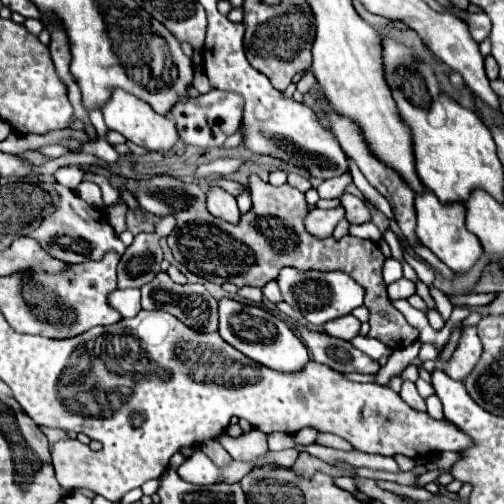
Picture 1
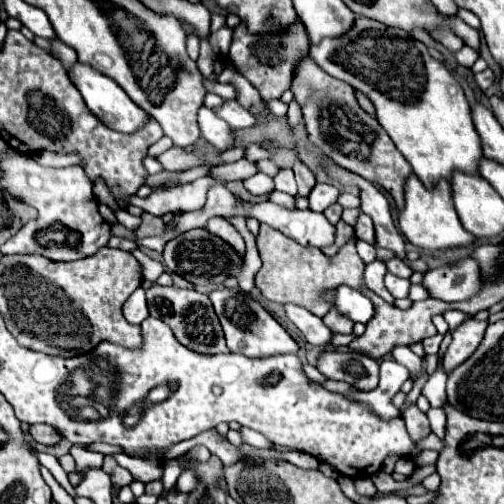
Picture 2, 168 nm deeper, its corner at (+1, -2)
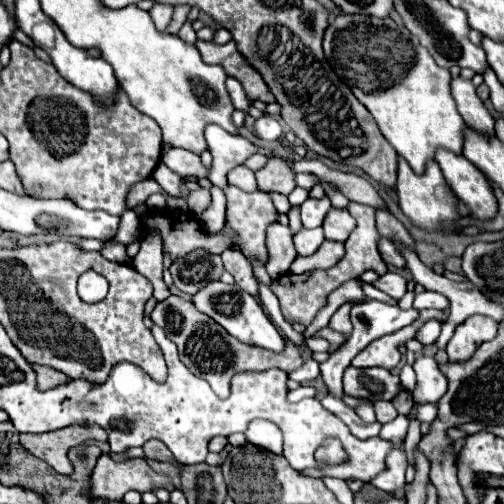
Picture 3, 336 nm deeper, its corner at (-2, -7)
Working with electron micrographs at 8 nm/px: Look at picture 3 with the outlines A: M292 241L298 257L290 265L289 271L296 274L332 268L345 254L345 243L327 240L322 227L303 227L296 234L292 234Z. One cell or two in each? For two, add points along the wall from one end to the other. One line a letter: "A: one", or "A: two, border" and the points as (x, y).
A: two, border (326, 239), (314, 253), (304, 256), (298, 255)

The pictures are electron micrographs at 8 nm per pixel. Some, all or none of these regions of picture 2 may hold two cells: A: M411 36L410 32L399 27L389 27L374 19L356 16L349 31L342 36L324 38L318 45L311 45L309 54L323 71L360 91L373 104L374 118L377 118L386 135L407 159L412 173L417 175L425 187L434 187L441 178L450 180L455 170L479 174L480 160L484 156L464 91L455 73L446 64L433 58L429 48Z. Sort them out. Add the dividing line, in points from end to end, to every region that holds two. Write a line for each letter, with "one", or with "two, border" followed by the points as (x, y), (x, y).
A: one

